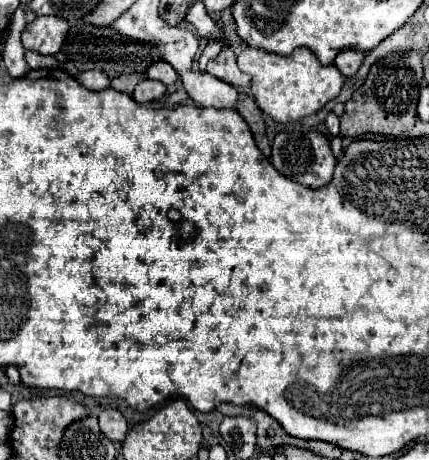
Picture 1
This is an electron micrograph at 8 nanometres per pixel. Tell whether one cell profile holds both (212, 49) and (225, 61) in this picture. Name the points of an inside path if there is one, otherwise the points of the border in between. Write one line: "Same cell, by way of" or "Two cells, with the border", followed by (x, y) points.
Two cells, with the border (207, 71), (207, 63), (210, 62), (210, 60), (213, 60), (218, 54), (220, 54), (221, 49)

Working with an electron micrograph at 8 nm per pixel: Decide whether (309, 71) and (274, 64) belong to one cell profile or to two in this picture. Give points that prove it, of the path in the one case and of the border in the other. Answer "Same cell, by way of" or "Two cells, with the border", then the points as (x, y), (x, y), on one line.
Same cell, by way of (291, 67)

